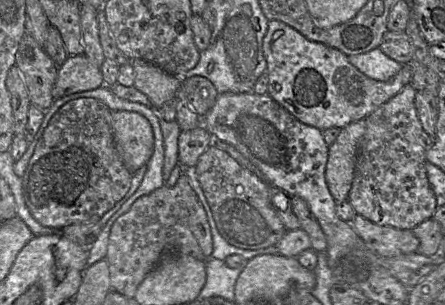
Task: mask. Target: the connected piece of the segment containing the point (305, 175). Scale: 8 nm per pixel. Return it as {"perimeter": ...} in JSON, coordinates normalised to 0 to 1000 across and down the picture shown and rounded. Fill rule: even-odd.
{"perimeter":[[[598,305],[492,308],[476,354],[456,380],[454,407],[476,443],[515,469],[575,544],[604,607],[631,616],[652,643],[683,652],[715,725],[735,790],[730,820],[744,889],[760,856],[796,816],[829,816],[787,728],[760,711],[755,659],[730,593],[737,482],[724,430],[674,400]]]}

